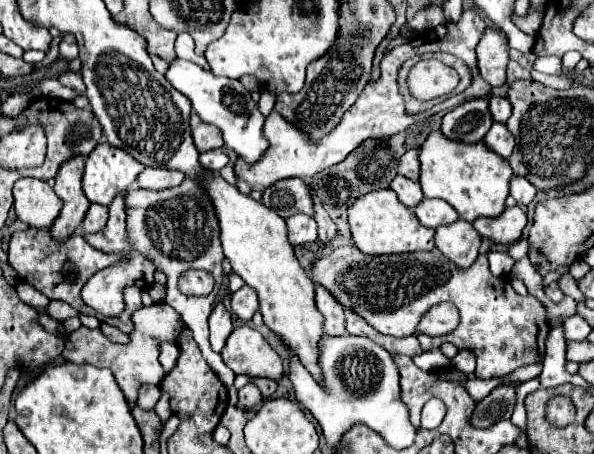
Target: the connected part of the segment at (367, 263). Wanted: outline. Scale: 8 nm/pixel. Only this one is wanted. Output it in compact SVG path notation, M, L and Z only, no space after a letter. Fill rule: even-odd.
M346 245L332 249L330 255L318 259L314 263L314 283L324 283L336 295L336 299L346 309L356 309L360 317L364 317L374 329L378 329L384 335L392 337L418 337L424 351L430 351L434 347L440 347L444 341L454 343L458 349L470 349L476 359L476 377L480 379L492 379L492 377L504 377L512 373L516 367L538 363L544 359L544 345L548 337L548 321L544 313L544 305L532 297L532 295L518 295L508 277L494 277L488 269L486 255L478 255L478 259L468 269L456 267L452 261L448 261L438 249L428 251L416 251L416 253L402 253L402 255L364 255L358 247ZM450 301L460 311L460 325L454 329L454 333L442 335L442 337L430 337L418 331L418 323L422 315L436 303Z

